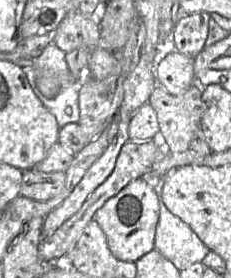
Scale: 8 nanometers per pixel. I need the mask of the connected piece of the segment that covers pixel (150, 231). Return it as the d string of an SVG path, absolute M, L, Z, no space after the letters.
M135 179L117 195L108 199L97 210L93 219L104 232L112 255L121 261L136 262L139 258L154 250L159 214L160 207L154 188L144 179Z

